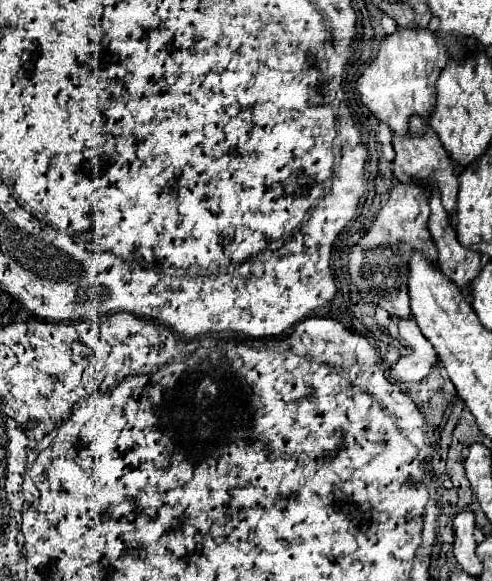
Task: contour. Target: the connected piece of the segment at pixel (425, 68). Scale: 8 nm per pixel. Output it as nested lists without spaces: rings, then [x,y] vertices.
[[[398,27],[394,33],[382,37],[376,59],[360,73],[356,89],[362,103],[384,121],[394,133],[408,131],[408,117],[420,115],[428,121],[428,115],[436,103],[436,79],[438,67],[438,39],[430,29],[422,27]]]

